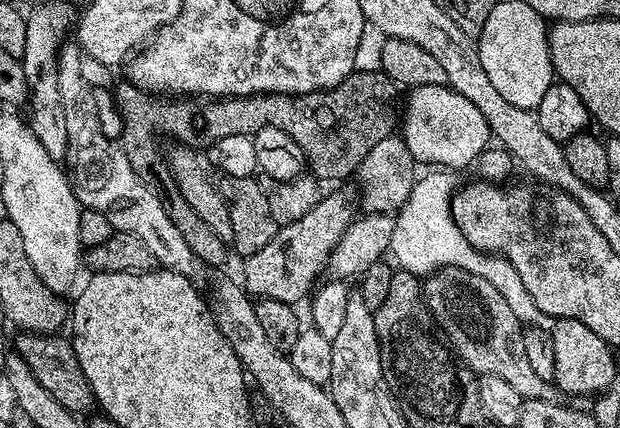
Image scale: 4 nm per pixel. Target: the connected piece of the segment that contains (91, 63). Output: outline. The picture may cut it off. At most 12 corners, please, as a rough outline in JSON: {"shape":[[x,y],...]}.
{"shape":[[61,45],[66,162],[85,210],[133,234],[163,269],[202,263],[169,207],[100,123],[110,74]]}

